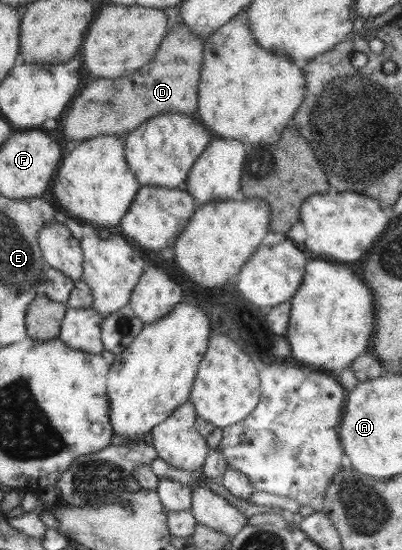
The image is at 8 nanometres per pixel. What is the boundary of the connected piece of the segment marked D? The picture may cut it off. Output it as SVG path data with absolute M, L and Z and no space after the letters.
M178 22L159 45L155 57L135 71L135 83L131 73L129 77L121 79L95 79L80 85L79 91L61 115L61 133L65 139L81 142L103 135L125 137L151 116L166 113L195 115L203 63L203 41L185 24Z

